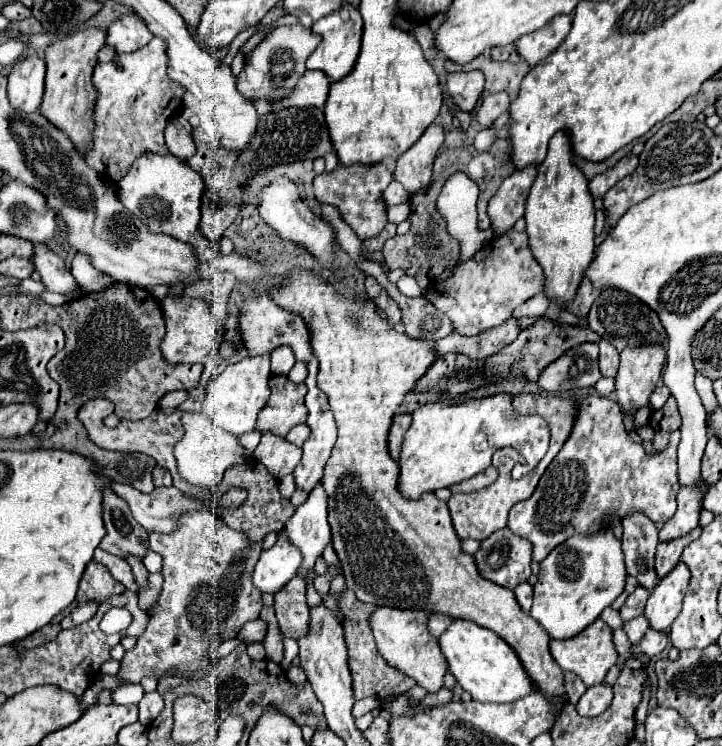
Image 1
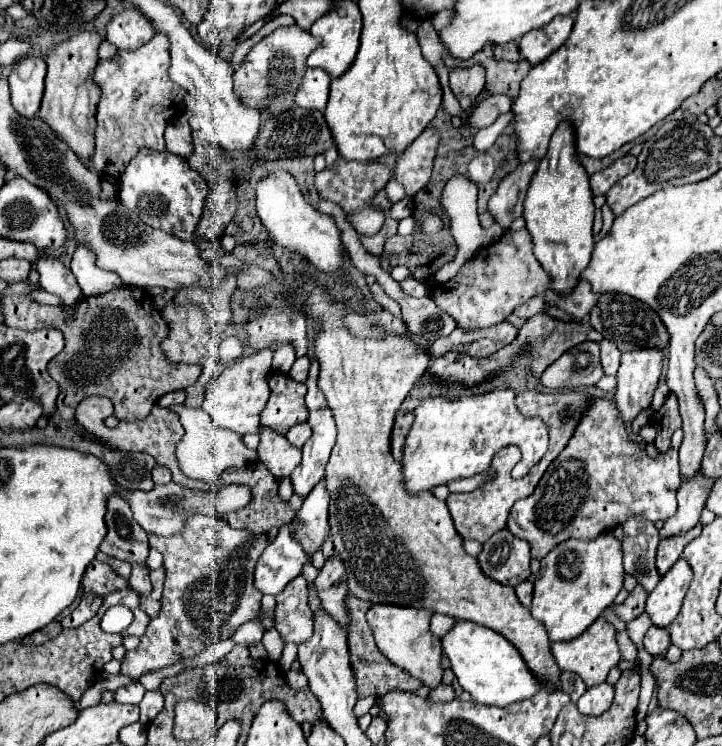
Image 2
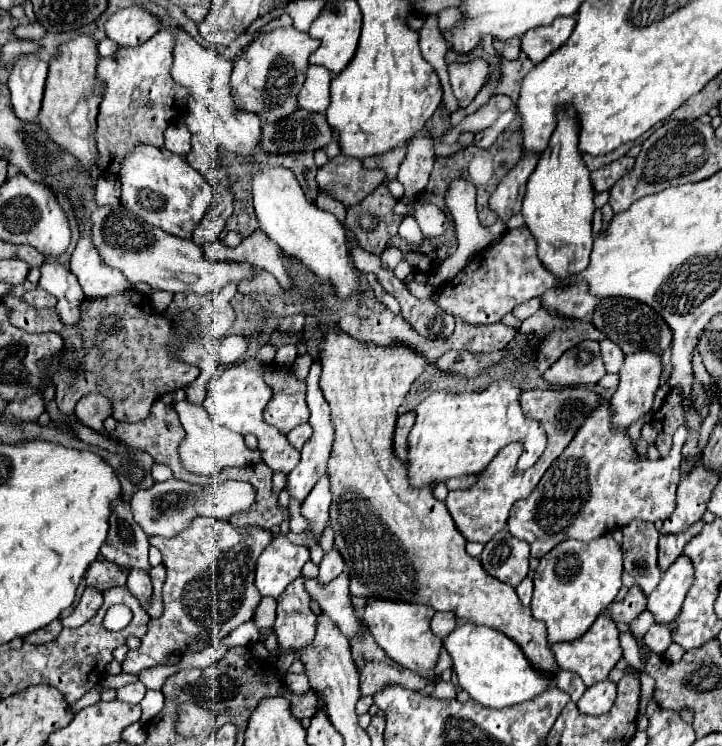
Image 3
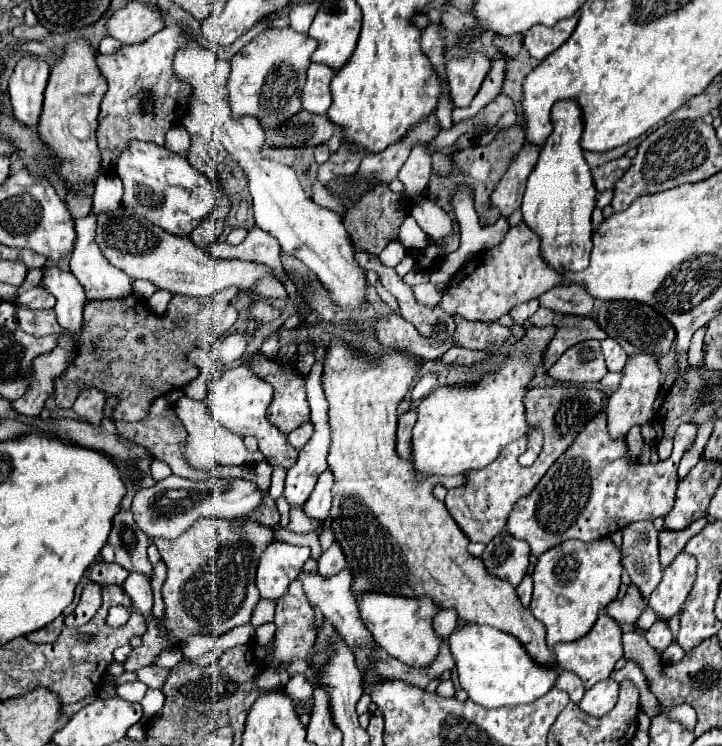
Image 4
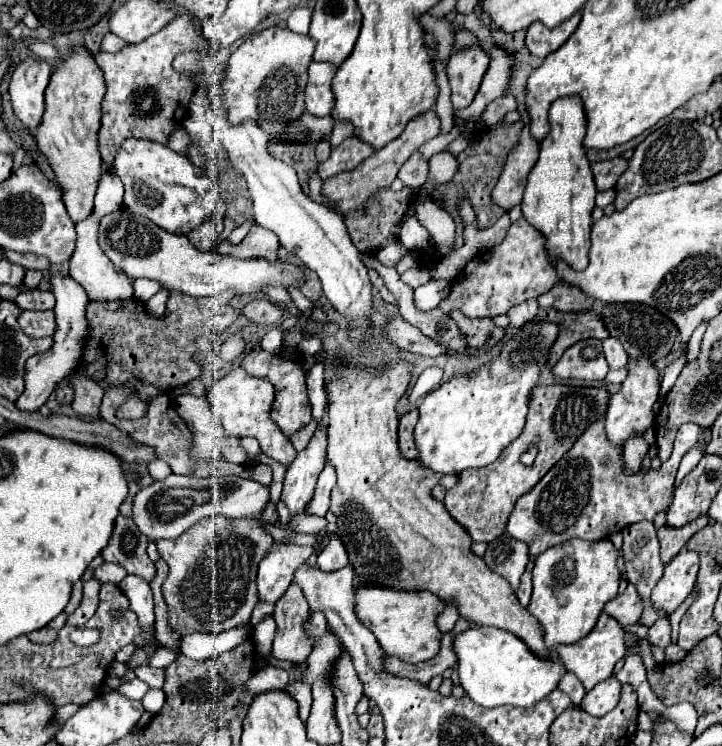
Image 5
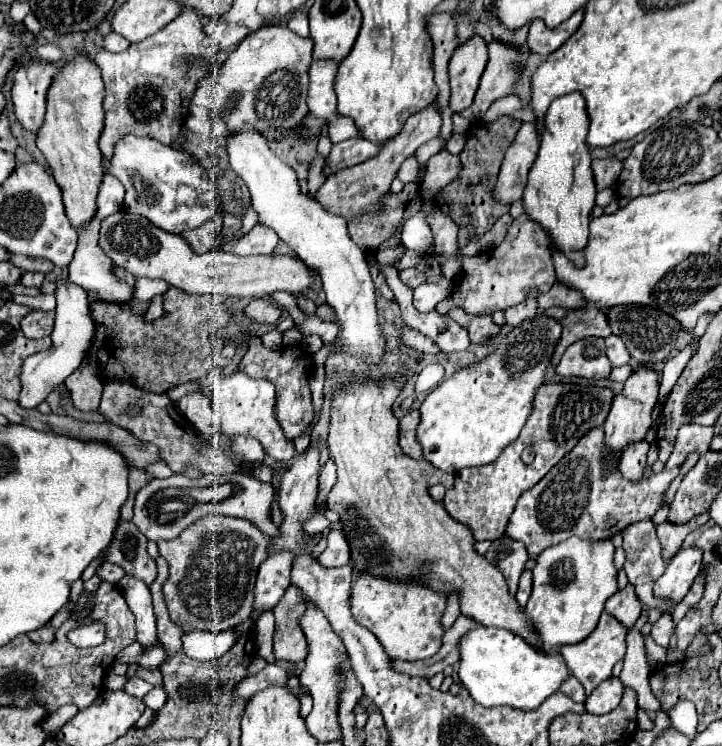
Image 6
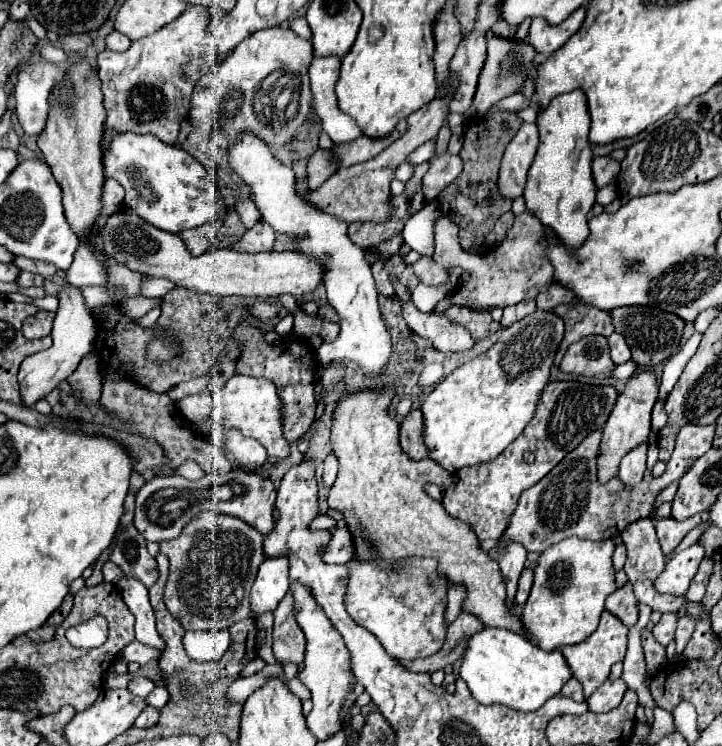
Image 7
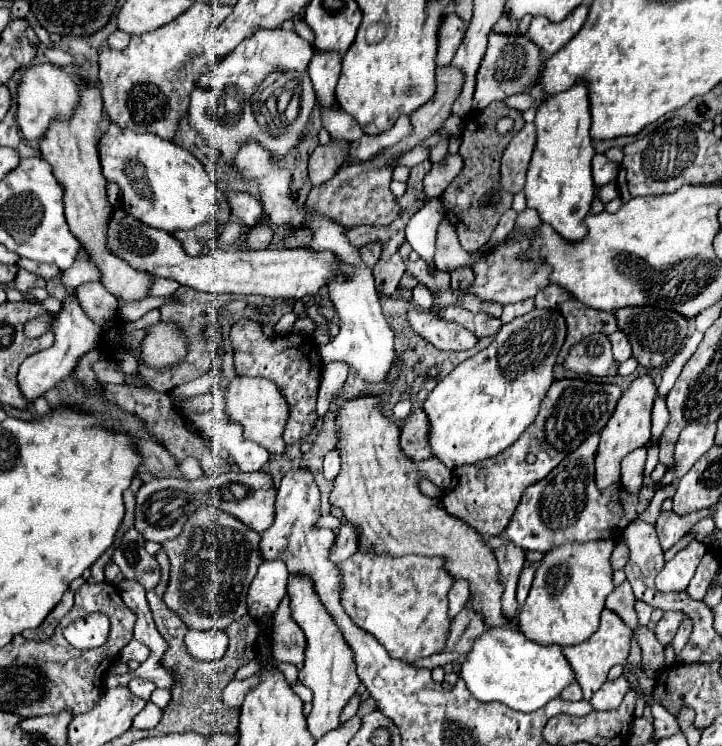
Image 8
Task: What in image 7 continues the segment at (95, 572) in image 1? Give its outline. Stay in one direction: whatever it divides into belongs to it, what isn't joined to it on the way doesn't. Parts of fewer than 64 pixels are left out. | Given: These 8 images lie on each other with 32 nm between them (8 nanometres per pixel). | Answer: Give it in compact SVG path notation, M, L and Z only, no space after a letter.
M106 562L106 564L104 564L102 574L104 574L104 580L106 580L106 582L118 582L118 580L124 576L124 574L120 572L120 568L118 568L116 564L112 564L112 562Z

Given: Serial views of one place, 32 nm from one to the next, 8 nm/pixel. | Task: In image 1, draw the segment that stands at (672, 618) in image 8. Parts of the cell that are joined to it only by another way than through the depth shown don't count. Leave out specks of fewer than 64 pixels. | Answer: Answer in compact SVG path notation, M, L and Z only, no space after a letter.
M650 628L646 632L646 636L642 638L640 644L634 644L634 656L638 656L640 652L648 654L650 658L654 656L660 656L668 646L668 634L666 632L654 632L654 628Z

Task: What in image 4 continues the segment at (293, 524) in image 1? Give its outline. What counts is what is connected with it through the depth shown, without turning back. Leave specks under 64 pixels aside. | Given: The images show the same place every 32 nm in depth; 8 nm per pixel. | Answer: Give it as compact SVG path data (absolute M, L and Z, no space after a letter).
M326 468L318 478L318 484L316 484L312 496L308 498L308 504L304 504L304 512L308 516L318 518L318 520L328 518L328 510L330 510L330 502L332 502L332 496L330 496L332 486L334 486L334 476L332 476L332 470Z

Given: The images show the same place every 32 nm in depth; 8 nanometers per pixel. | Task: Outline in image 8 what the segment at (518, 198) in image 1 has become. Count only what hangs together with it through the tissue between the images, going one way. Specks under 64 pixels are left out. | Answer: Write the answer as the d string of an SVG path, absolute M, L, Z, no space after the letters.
M526 124L506 146L504 156L502 156L502 180L504 180L504 188L508 188L508 192L516 194L524 188L524 178L526 178L526 170L532 158L532 150L534 150L534 142L536 140L536 130L534 124Z

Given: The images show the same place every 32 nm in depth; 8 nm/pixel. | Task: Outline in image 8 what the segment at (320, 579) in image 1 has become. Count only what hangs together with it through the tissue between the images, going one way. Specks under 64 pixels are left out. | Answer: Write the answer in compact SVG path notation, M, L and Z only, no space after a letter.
M344 522L338 530L336 548L330 552L330 560L336 562L336 560L346 560L348 556L352 556L352 552L358 550L358 540L360 540L358 528L350 522Z

